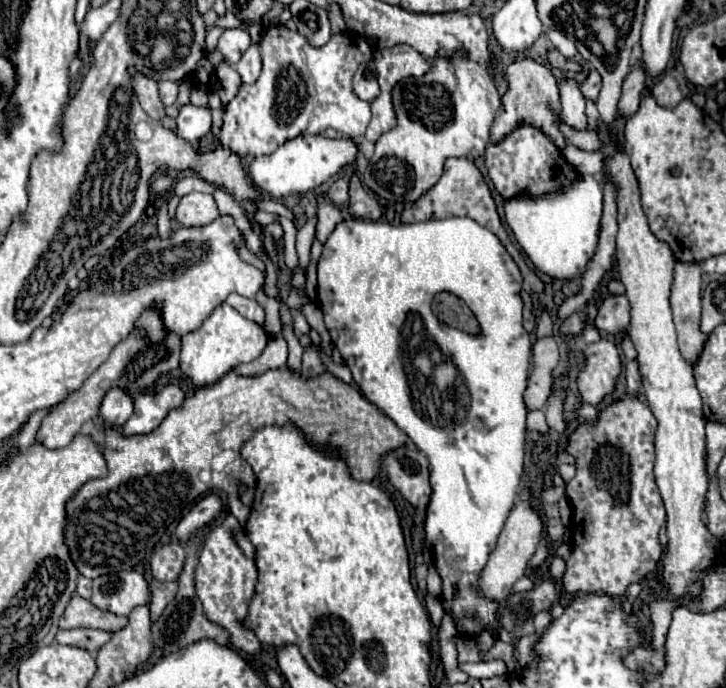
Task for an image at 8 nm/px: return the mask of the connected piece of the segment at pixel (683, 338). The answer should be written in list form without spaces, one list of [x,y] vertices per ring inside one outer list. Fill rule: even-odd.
[[[676,261],[670,305],[678,333],[678,347],[682,357],[690,365],[696,363],[706,343],[706,335],[700,331],[700,309],[702,309],[700,289],[702,289],[700,265]]]

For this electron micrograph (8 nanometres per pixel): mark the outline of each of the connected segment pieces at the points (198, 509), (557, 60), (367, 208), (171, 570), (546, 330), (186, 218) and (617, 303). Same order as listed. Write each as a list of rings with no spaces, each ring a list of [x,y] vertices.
[[[206,495],[206,497],[200,499],[200,501],[190,509],[190,513],[178,523],[178,527],[176,527],[176,537],[178,537],[180,541],[188,541],[190,535],[192,535],[196,529],[212,523],[212,521],[220,515],[220,509],[222,509],[220,497],[218,497],[218,495]]]
[[[550,49],[550,51],[546,53],[546,59],[548,59],[548,63],[550,63],[554,69],[570,71],[570,73],[582,73],[582,67],[580,67],[578,63],[572,63],[572,61],[568,61],[566,57],[562,57],[558,49]]]
[[[356,173],[350,177],[350,215],[356,219],[372,219],[378,221],[382,209],[376,199],[372,199],[364,189]]]
[[[168,543],[154,551],[150,559],[150,569],[158,581],[174,581],[182,573],[184,561],[186,551],[178,543]]]
[[[542,308],[542,313],[537,321],[536,336],[544,337],[544,335],[553,335],[554,322],[546,309]]]
[[[192,191],[180,199],[176,219],[184,227],[202,227],[218,217],[218,207],[212,195]]]
[[[612,295],[606,297],[600,305],[598,317],[594,319],[594,325],[600,331],[608,333],[624,333],[630,325],[630,307],[626,295]]]

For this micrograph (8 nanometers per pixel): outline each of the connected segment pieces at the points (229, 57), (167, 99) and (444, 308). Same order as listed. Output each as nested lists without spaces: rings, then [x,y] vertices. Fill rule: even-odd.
[[[226,29],[218,41],[218,51],[230,65],[236,65],[248,47],[250,35],[244,29]]]
[[[160,81],[158,87],[160,87],[160,99],[162,99],[162,103],[166,107],[174,105],[176,97],[178,97],[178,83],[174,83],[174,81]]]
[[[450,293],[436,295],[434,303],[432,303],[432,311],[442,323],[446,323],[454,329],[460,329],[468,335],[476,335],[480,331],[474,313],[456,295],[450,295]]]

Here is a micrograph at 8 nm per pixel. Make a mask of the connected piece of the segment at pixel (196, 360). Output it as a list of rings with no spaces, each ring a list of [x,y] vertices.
[[[222,303],[204,319],[204,323],[198,329],[182,337],[180,369],[184,375],[190,377],[190,381],[196,387],[214,385],[222,375],[230,373],[236,365],[256,359],[266,349],[268,341],[270,335],[264,331],[262,325],[242,317],[228,303]]]

